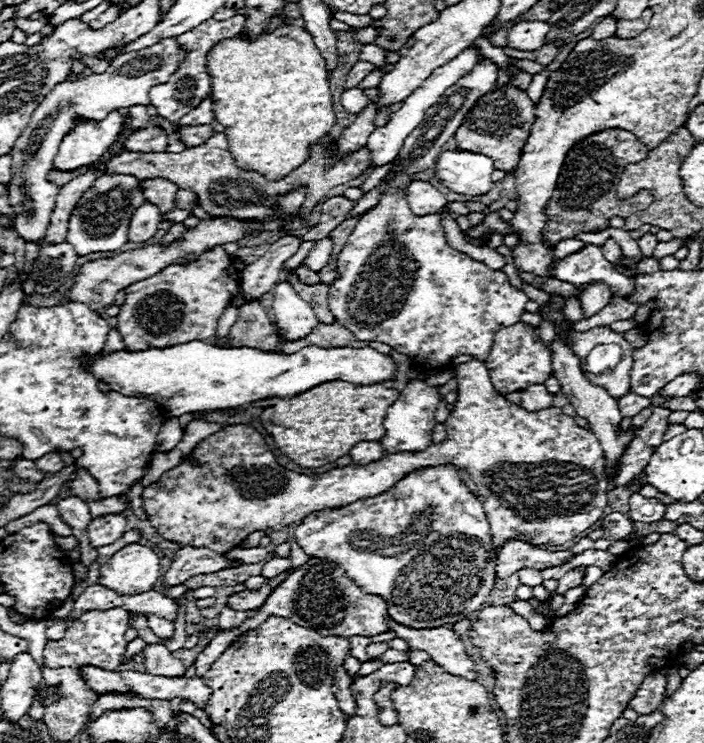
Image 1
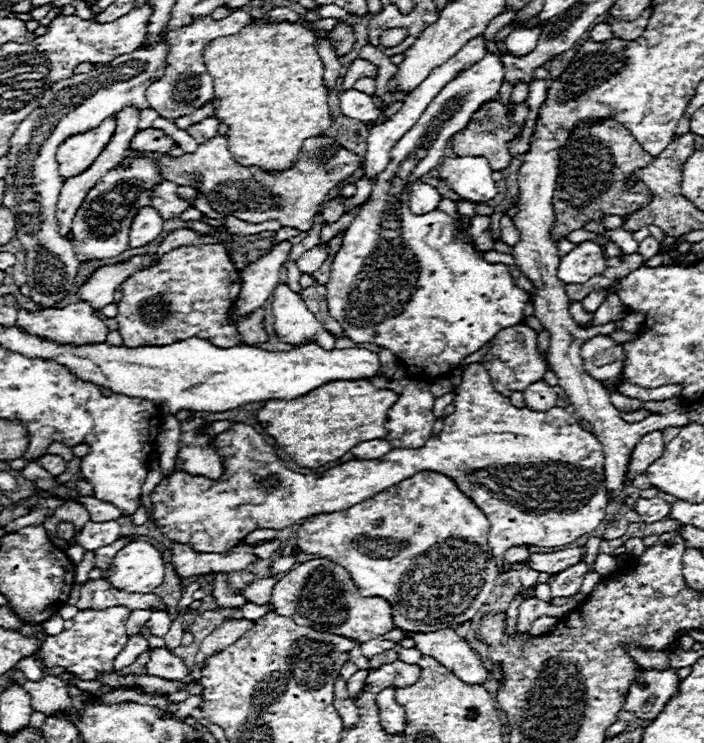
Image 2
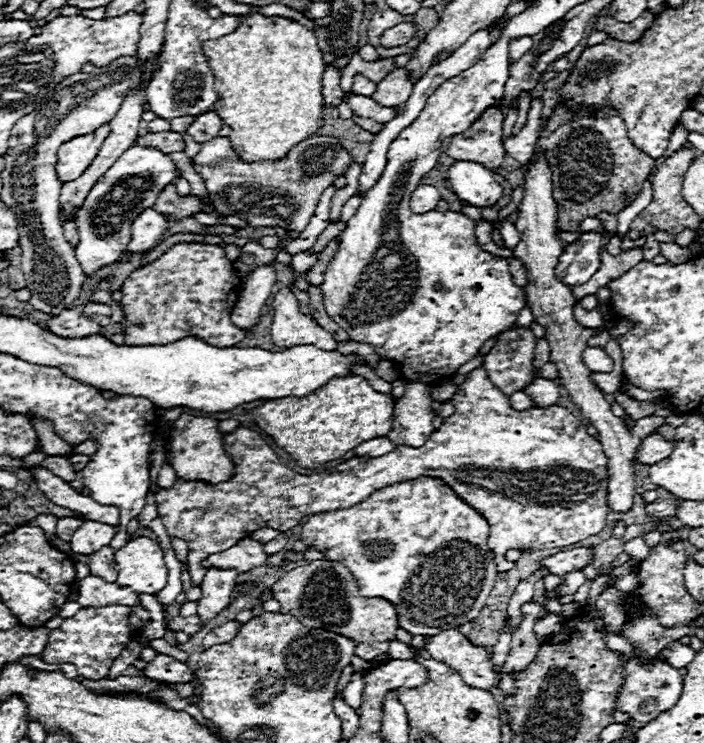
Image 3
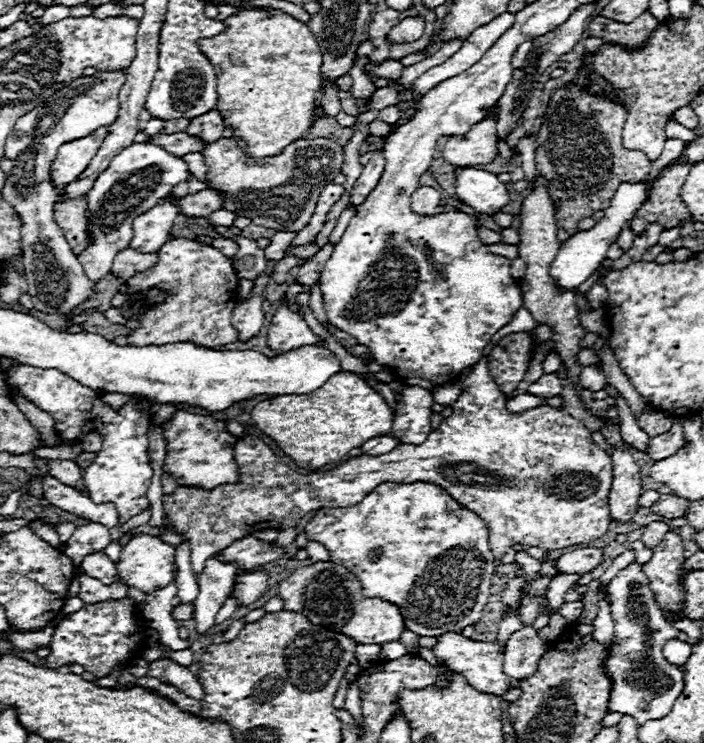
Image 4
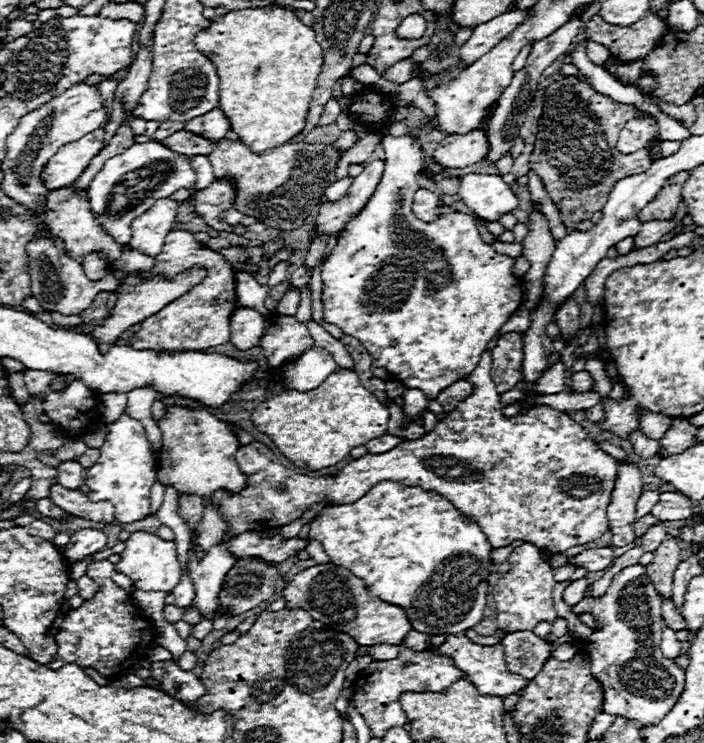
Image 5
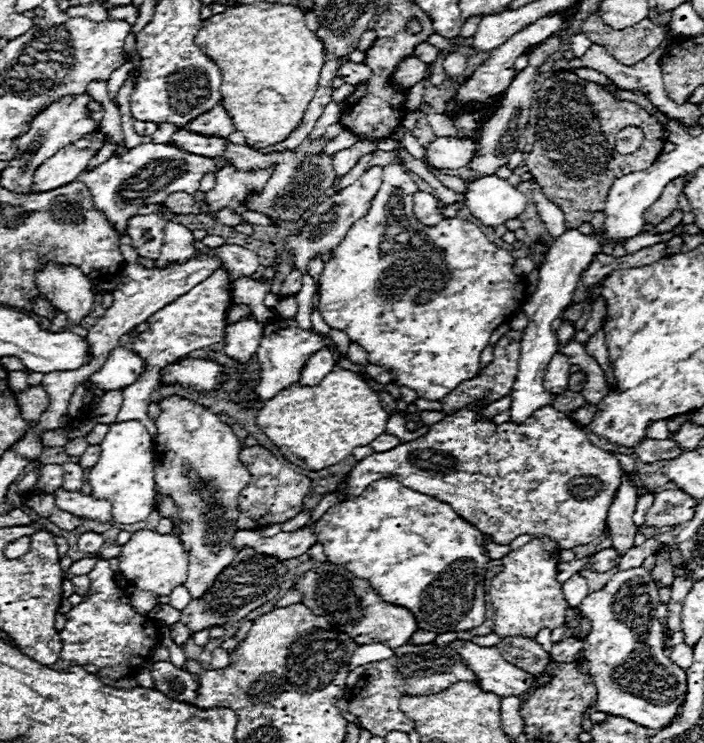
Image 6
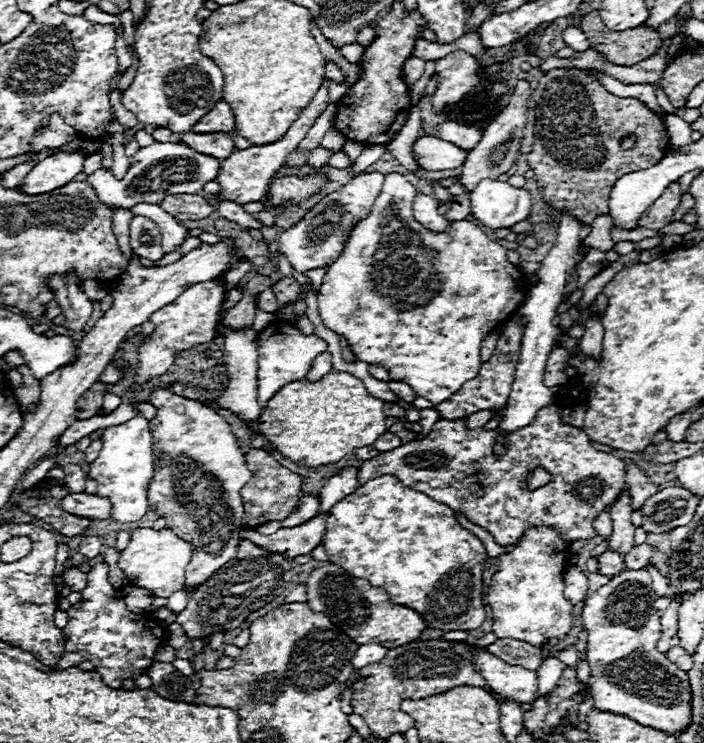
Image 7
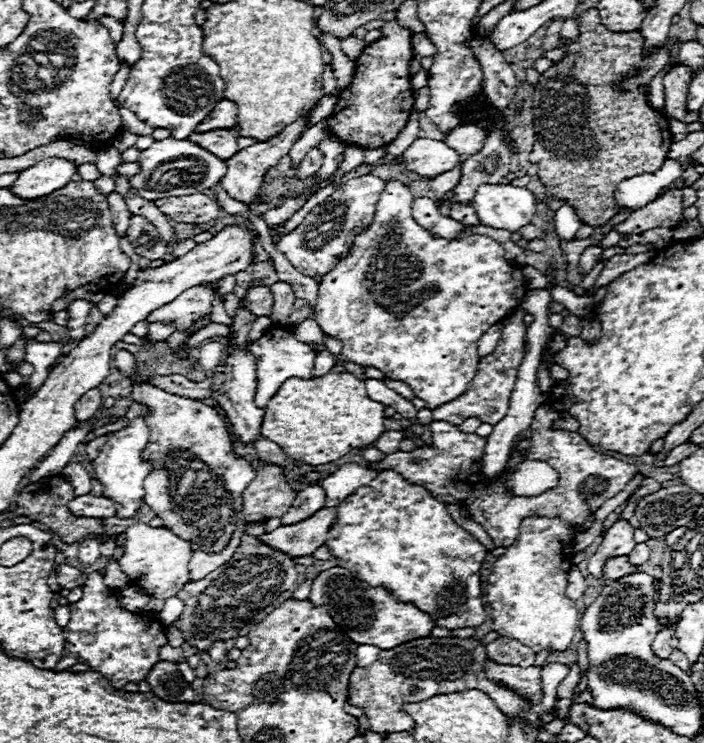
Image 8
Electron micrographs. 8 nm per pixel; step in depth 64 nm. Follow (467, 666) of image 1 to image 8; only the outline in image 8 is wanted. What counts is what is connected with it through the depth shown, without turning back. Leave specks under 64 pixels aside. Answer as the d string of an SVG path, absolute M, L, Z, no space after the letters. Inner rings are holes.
M494 660L486 664L486 674L492 680L502 680L510 688L518 690L522 696L526 696L532 704L540 704L542 700L542 678L538 666L504 666Z

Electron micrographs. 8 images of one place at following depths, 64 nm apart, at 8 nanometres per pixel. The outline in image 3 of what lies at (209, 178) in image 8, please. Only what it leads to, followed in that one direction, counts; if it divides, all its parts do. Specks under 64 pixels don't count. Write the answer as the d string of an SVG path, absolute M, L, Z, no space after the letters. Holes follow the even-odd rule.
M138 144L130 146L110 166L110 170L102 174L102 180L94 184L94 188L90 190L78 212L80 244L76 246L76 258L88 276L92 276L104 266L110 266L112 262L118 260L122 252L126 252L132 236L130 232L134 218L142 214L146 208L152 208L162 188L174 184L176 178L180 178L180 174L182 174L180 168L170 160L168 154Z

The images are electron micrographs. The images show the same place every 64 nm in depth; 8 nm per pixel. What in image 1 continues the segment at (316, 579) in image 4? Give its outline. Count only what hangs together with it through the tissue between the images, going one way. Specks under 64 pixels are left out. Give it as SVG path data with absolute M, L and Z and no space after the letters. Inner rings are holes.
M312 558L306 564L294 568L290 572L290 576L286 576L286 580L280 584L280 588L274 588L274 592L266 598L266 604L262 604L258 616L246 618L238 628L218 630L218 634L210 640L208 646L204 646L204 650L196 658L196 664L194 664L196 666L196 676L202 678L208 672L210 664L214 660L218 660L218 656L234 640L238 640L238 636L242 636L248 630L254 630L268 616L292 618L298 626L312 628L322 636L342 636L342 638L366 636L366 638L370 638L370 636L388 632L388 604L382 596L364 594L346 576L346 572L338 564L334 564L330 560L322 560L322 558Z

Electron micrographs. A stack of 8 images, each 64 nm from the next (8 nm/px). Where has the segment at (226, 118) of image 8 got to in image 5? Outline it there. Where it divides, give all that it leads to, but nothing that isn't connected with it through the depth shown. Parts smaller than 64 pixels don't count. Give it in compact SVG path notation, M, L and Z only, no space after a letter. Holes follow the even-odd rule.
M214 108L214 112L206 112L206 116L196 116L194 120L188 120L184 124L184 130L210 138L210 140L226 138L226 132L230 128L232 128L230 120L226 120L226 116L220 112L220 108Z

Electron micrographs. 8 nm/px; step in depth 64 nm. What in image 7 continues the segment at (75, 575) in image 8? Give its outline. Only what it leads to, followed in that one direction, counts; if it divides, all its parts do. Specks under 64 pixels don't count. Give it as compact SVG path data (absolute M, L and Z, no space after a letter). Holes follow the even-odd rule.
M72 566L72 568L68 568L68 570L64 572L62 582L64 582L64 586L68 586L72 592L80 592L82 588L86 588L86 574Z

